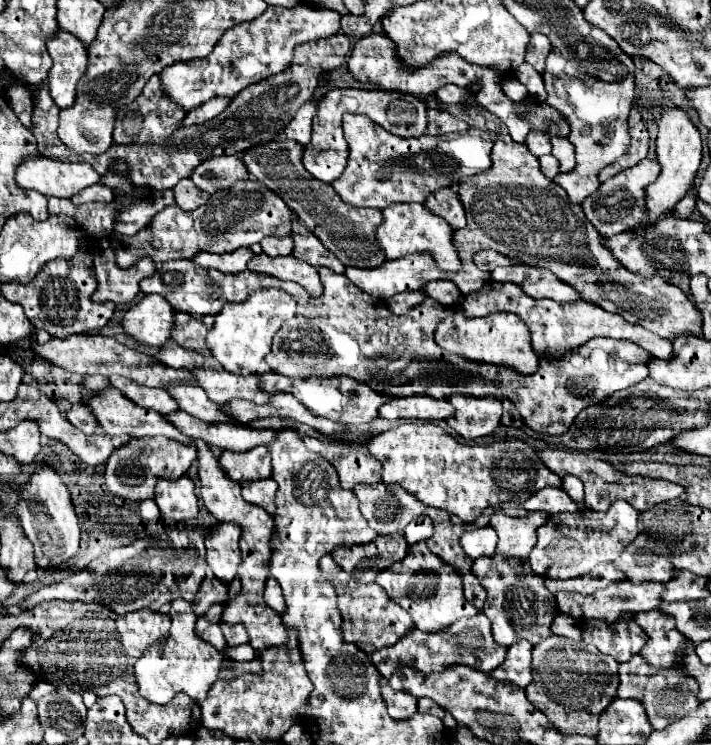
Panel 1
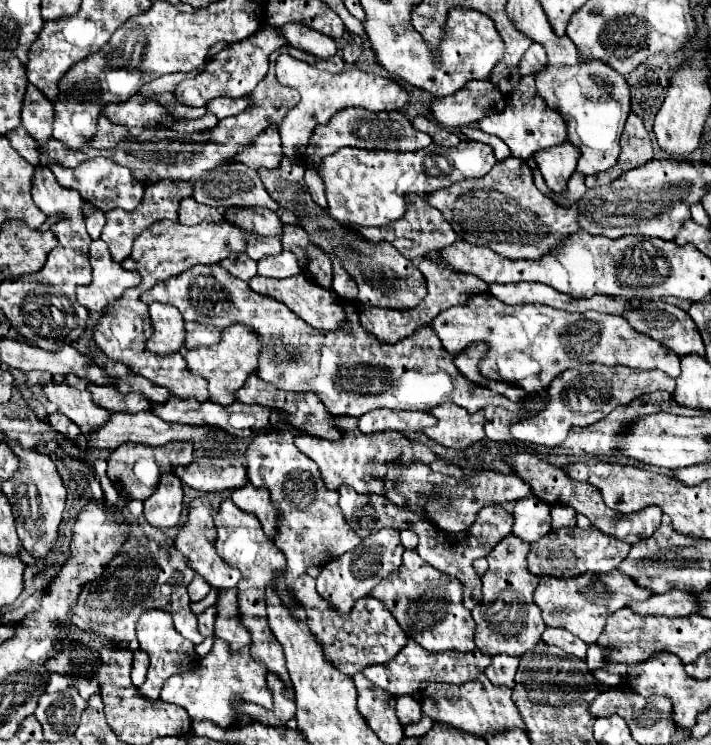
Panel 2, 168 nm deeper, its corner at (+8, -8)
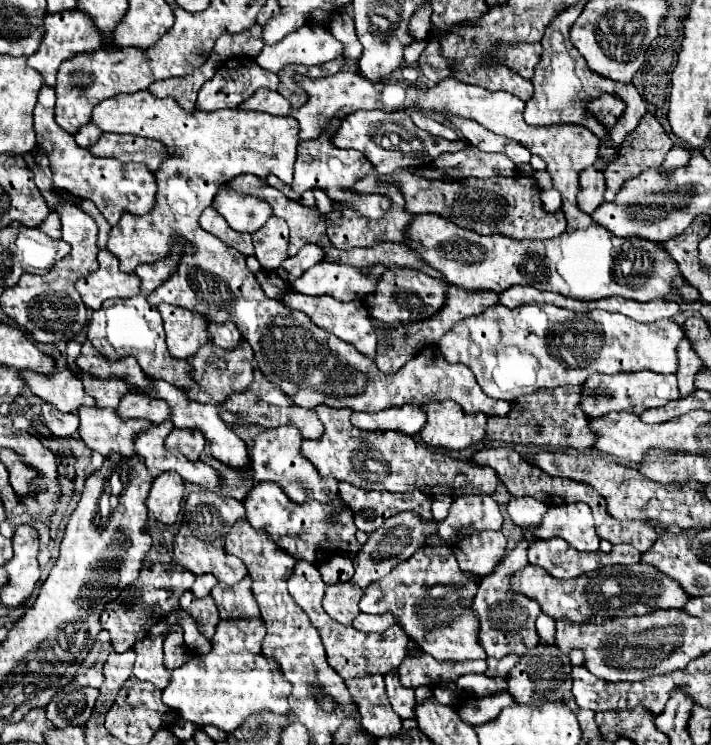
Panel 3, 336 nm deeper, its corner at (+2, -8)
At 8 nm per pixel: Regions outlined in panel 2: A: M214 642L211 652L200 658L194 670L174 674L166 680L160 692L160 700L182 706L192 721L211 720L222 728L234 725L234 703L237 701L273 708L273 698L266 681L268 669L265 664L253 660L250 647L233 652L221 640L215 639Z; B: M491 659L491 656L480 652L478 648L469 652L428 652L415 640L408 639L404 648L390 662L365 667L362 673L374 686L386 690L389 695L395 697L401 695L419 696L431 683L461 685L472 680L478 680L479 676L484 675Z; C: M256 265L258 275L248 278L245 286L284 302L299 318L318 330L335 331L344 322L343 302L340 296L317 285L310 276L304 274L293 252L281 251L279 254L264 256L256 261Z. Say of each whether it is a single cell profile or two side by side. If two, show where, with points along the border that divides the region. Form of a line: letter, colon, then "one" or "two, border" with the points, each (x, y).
A: one
B: one
C: two, border (301, 272), (287, 277), (258, 275)

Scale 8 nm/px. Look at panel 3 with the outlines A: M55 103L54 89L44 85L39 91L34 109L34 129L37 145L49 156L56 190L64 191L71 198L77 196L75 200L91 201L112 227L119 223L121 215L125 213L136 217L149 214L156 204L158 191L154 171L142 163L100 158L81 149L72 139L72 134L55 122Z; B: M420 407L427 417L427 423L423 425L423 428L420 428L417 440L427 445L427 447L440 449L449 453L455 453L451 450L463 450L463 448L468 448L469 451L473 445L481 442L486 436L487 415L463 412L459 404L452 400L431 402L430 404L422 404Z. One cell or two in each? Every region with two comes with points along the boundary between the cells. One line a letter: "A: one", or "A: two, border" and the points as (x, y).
A: one
B: one

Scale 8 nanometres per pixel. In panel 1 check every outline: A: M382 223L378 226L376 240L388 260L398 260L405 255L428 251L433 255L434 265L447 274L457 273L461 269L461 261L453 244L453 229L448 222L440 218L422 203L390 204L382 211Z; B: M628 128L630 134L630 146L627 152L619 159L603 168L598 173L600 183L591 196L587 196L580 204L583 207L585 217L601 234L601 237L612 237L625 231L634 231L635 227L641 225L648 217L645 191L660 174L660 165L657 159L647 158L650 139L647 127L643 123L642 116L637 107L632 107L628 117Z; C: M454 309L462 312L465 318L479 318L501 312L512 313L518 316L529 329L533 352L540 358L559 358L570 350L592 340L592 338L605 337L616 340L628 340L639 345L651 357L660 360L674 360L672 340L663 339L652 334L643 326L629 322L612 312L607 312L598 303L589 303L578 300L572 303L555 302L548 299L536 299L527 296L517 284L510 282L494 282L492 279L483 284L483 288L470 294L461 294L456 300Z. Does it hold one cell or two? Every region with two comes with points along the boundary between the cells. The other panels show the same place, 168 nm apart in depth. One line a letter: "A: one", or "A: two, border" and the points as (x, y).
A: one
B: two, border (646, 157), (623, 169), (600, 183)
C: one

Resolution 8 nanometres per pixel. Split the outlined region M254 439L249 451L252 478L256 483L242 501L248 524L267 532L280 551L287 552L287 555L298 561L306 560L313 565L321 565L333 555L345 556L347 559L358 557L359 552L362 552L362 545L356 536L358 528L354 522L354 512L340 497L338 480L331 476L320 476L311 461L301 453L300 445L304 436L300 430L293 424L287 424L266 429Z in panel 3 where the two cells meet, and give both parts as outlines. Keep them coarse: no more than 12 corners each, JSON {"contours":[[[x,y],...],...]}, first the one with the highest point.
{"contours":[[[295,425],[266,429],[249,451],[256,483],[288,499],[327,501],[338,480],[301,453]],[[255,483],[248,524],[280,551],[321,565],[362,552],[354,512],[340,495],[288,499]]]}

